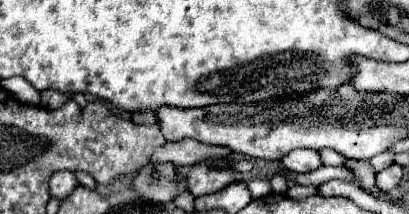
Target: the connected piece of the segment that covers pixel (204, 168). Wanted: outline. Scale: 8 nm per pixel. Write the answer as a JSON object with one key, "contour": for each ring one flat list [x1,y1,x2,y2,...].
{"contour":[[195,164,187,174,187,190,197,198,197,196,219,192,237,180,239,178,233,176,231,170,215,170,209,168,207,164]]}

